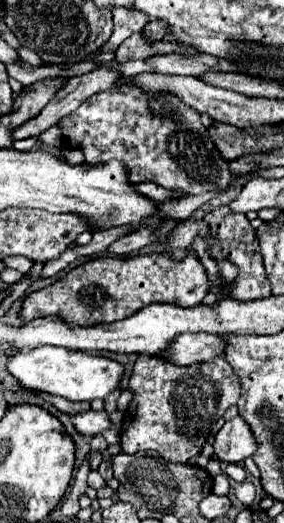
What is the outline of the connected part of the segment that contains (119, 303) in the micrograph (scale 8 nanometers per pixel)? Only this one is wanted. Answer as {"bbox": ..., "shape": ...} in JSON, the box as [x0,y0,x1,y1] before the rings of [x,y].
{"bbox":[21,251,209,325],"shape":[[[189,251],[189,255],[185,255],[181,261],[175,261],[167,253],[135,255],[135,257],[129,257],[129,259],[97,257],[97,259],[91,259],[83,265],[71,269],[65,277],[57,279],[53,285],[43,287],[43,289],[33,291],[31,295],[27,295],[27,299],[23,301],[21,315],[23,315],[25,321],[45,317],[45,315],[59,315],[61,319],[65,319],[71,325],[113,323],[113,321],[119,321],[119,319],[125,319],[125,317],[133,315],[135,311],[139,311],[141,307],[149,305],[149,303],[175,303],[175,305],[181,305],[181,307],[193,307],[193,305],[199,305],[207,293],[209,293],[207,273],[205,273],[205,267],[201,265],[201,261],[197,259],[195,251]]]}

